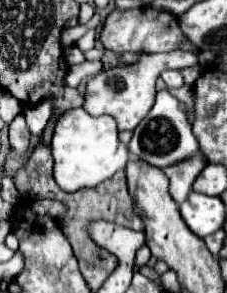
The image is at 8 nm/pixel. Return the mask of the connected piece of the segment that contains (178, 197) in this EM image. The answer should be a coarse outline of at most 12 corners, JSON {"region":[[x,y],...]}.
{"region":[[196,155],[166,169],[170,195],[182,203],[192,183],[206,167],[204,155]]}

